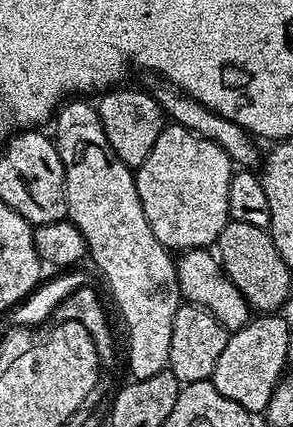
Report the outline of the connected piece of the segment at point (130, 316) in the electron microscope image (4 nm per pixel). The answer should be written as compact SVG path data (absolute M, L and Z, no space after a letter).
M86 100L63 101L52 122L58 155L66 166L66 212L69 221L80 228L86 240L89 261L94 261L106 273L110 290L114 293L114 302L126 321L126 330L130 333L131 375L134 378L156 376L156 372L167 369L170 360L168 348L172 344L172 320L176 320L176 312L184 302L182 292L178 289L178 267L171 251L156 240L156 232L152 232L148 216L144 216L140 192L136 192L134 183L135 171L125 166L116 156L112 144L108 144L108 136L104 136L95 103L82 101Z

